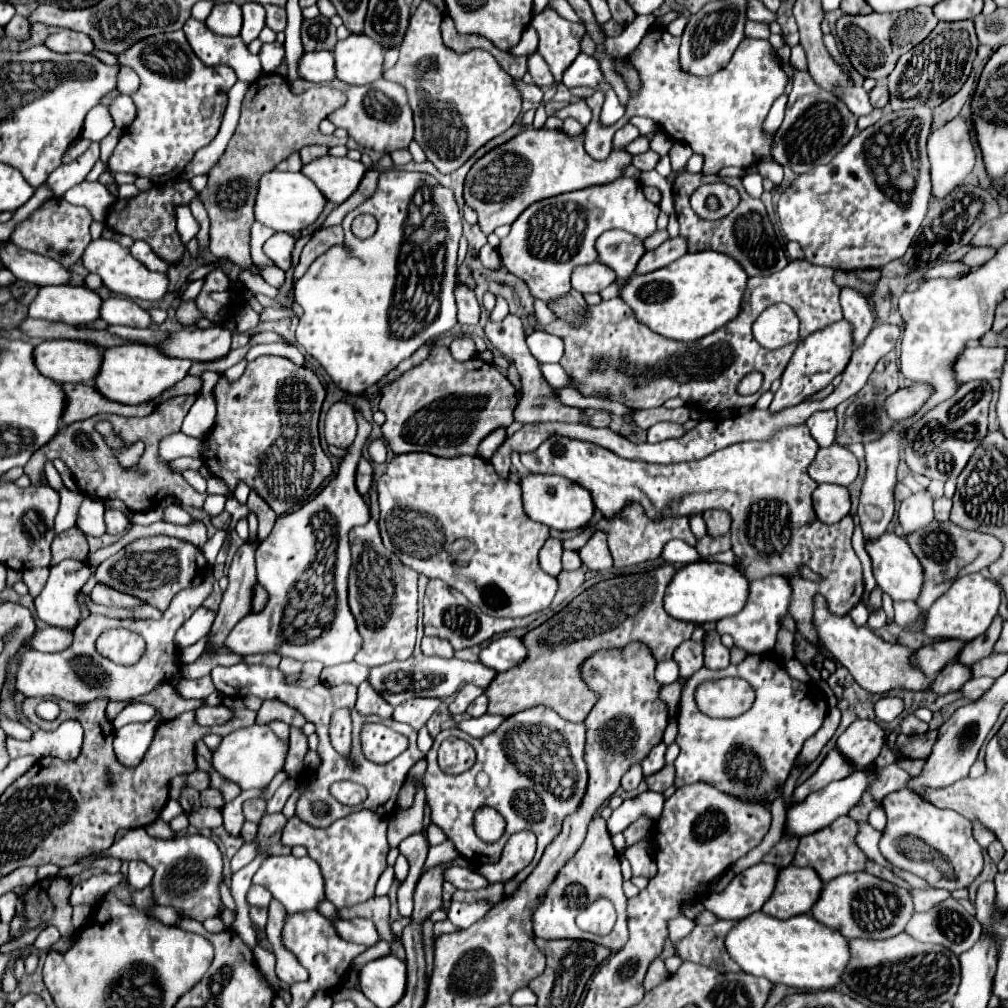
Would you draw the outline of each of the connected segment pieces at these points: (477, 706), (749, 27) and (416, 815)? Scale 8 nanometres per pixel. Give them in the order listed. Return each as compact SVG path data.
M482 694L482 696L478 696L470 706L468 706L468 710L466 710L466 714L470 714L472 718L478 718L478 716L484 716L486 714L486 706L488 706L488 700L486 700L486 696Z
M746 22L746 36L748 38L760 38L760 40L768 40L770 38L770 28L764 22Z
M422 788L418 790L414 808L398 810L388 818L388 844L390 848L398 848L398 844L408 838L414 832L420 832L424 818L424 800L422 800Z

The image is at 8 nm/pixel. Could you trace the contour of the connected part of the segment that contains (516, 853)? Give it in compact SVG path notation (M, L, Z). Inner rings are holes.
M522 832L520 838L510 838L504 846L502 858L496 864L483 864L478 868L490 882L508 882L516 872L532 860L532 834Z

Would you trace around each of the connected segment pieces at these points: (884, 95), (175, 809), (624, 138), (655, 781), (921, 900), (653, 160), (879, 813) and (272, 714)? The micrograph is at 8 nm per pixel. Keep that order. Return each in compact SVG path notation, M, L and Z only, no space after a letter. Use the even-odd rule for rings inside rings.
M882 84L874 86L872 92L870 92L870 102L872 102L872 106L876 106L876 108L884 108L884 106L888 104L888 88L882 86Z
M168 800L168 804L164 806L164 810L162 810L160 818L162 818L162 820L166 820L166 822L170 822L170 820L172 820L174 816L178 816L178 814L184 814L182 806L180 806L178 802L174 802L174 800Z
M626 124L626 126L622 126L618 132L616 132L616 136L614 136L614 148L618 148L618 150L622 150L628 142L632 142L634 138L638 138L638 128L636 126L632 126L632 124Z
M666 764L660 772L648 776L646 782L648 782L648 788L650 788L650 790L654 790L654 792L664 792L668 786L674 784L674 776L676 776L674 764Z
M908 888L908 892L912 894L912 902L916 912L924 912L924 908L932 908L934 904L940 904L942 900L946 900L950 896L948 890L938 890L938 888Z
M644 152L644 154L638 154L638 156L634 156L634 166L638 168L638 170L654 170L656 168L656 164L658 164L658 160L660 160L660 156L656 154L656 152Z
M876 806L872 812L870 812L870 816L868 816L868 824L872 826L872 828L876 828L876 830L884 830L884 826L886 826L886 812L884 812L884 808L882 806Z
M266 700L262 704L262 708L258 710L256 724L270 724L274 720L286 722L288 726L296 726L296 728L302 728L306 724L306 720L302 720L302 716L298 716L298 712L294 712L294 708L282 704L282 702L270 702L270 700Z

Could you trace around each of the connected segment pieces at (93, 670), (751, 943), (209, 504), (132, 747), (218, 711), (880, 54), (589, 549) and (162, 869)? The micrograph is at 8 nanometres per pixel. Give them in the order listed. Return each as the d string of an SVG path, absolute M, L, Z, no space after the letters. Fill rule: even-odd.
M208 576L204 578L200 586L178 592L160 620L150 620L150 618L116 620L108 616L90 614L78 624L76 636L66 650L54 652L54 654L28 650L22 654L22 658L18 660L18 668L16 668L16 690L24 696L56 696L56 698L64 698L75 704L90 702L98 696L110 696L110 700L128 700L128 698L138 698L142 694L148 694L156 684L170 680L170 676L174 676L174 672L178 670L180 660L178 660L178 652L174 646L174 634L184 624L184 620L188 620L188 616L210 596L212 582L214 582L212 576ZM106 628L142 630L142 638L146 640L146 654L142 656L142 660L134 666L118 666L102 658L96 652L94 642L100 636L100 632Z
M754 912L726 934L724 946L730 958L738 962L744 972L800 990L834 988L838 982L842 982L842 968L846 968L846 960L850 960L846 938L822 926L812 914L778 920L764 912Z
M208 494L206 502L204 502L204 510L206 510L206 514L208 514L210 518L218 516L220 512L224 512L224 502L226 502L226 498L224 498L224 496L216 496L216 494Z
M156 710L152 720L140 722L140 724L126 724L120 730L116 730L114 750L116 750L118 762L128 768L138 766L154 738L160 722L162 722L162 714Z
M202 706L196 710L196 722L202 726L214 726L214 724L224 724L228 722L232 712L226 706Z
M918 6L908 12L894 12L894 14L868 14L868 16L842 16L836 22L838 40L844 44L844 50L852 62L852 66L864 76L882 80L894 70L898 58L918 46L938 24L932 8Z
M596 532L580 550L580 560L586 568L590 570L608 570L613 566L613 558L608 548L606 534L604 532Z
M144 828L128 830L110 850L110 856L120 860L144 860L154 868L152 878L152 898L158 906L172 906L182 918L194 918L204 922L206 918L216 918L224 910L220 898L222 884L222 854L212 838L202 834L180 836L176 840L160 840L148 836Z

